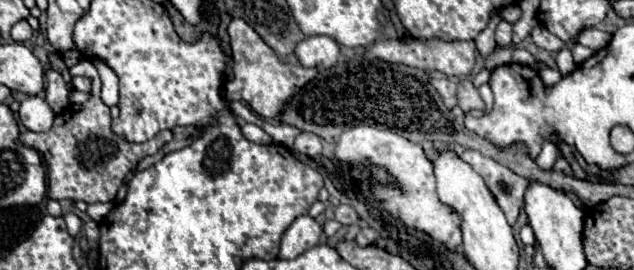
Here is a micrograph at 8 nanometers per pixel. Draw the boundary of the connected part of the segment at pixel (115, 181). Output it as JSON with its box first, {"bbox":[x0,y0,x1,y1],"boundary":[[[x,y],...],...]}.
{"bbox":[20,59,172,203],"boundary":[[[82,59],[70,69],[74,75],[92,77],[92,99],[82,105],[68,105],[60,115],[56,115],[50,131],[20,133],[20,141],[36,149],[48,163],[48,197],[50,199],[82,199],[86,203],[108,203],[114,201],[118,189],[122,187],[128,173],[132,173],[140,159],[154,155],[168,141],[172,141],[172,131],[160,131],[156,137],[144,143],[130,143],[124,137],[116,135],[110,127],[110,107],[100,99],[100,77],[96,67]]]}

